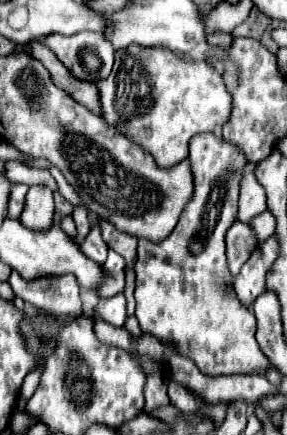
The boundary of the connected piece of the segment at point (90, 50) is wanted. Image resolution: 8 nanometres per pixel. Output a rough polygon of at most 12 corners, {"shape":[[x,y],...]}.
{"shape":[[103,33],[47,35],[47,45],[77,79],[111,73],[115,49]]}

